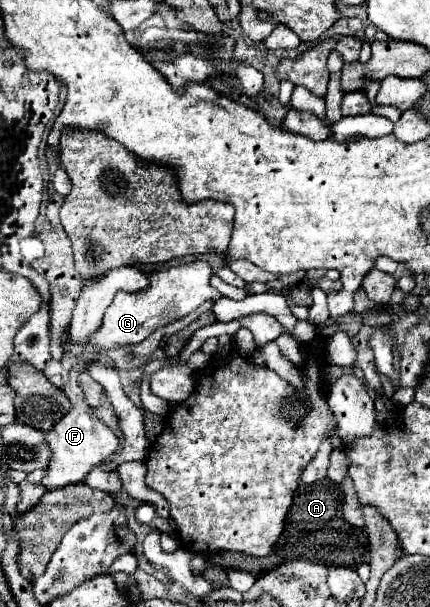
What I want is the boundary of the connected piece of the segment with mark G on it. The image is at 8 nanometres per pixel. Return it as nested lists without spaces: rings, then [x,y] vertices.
[[[201,260],[183,264],[183,266],[171,266],[159,272],[151,272],[149,274],[151,286],[147,290],[135,292],[135,294],[119,292],[113,298],[111,306],[103,314],[101,328],[89,336],[89,344],[97,346],[103,352],[139,344],[149,334],[153,334],[157,328],[163,328],[179,320],[181,316],[187,316],[189,312],[199,308],[205,300],[219,300],[221,292],[211,288],[209,276],[211,276],[211,266]]]

